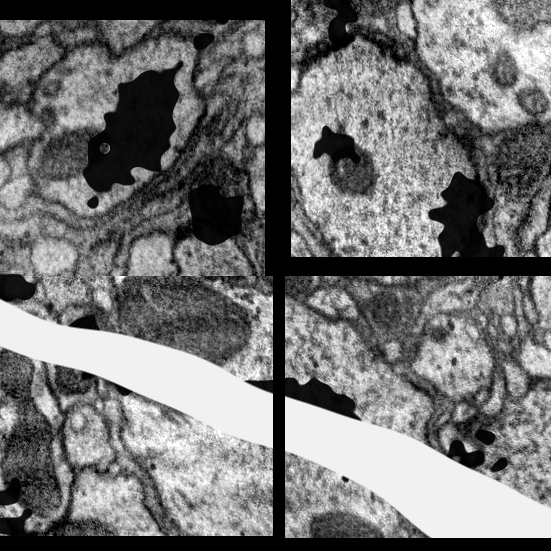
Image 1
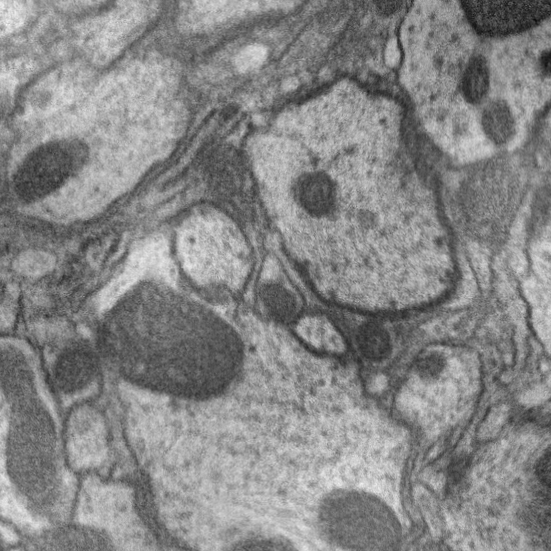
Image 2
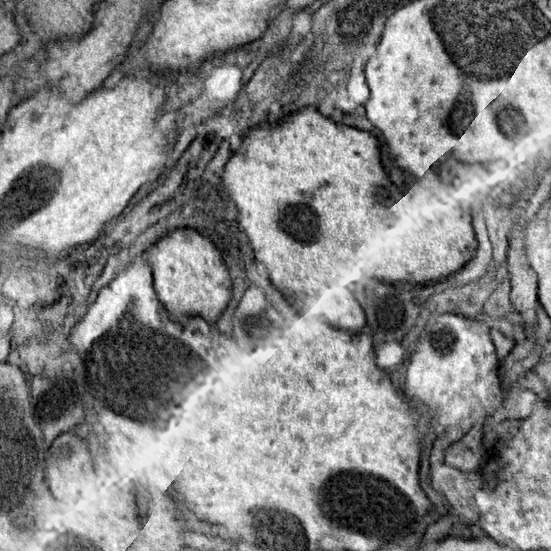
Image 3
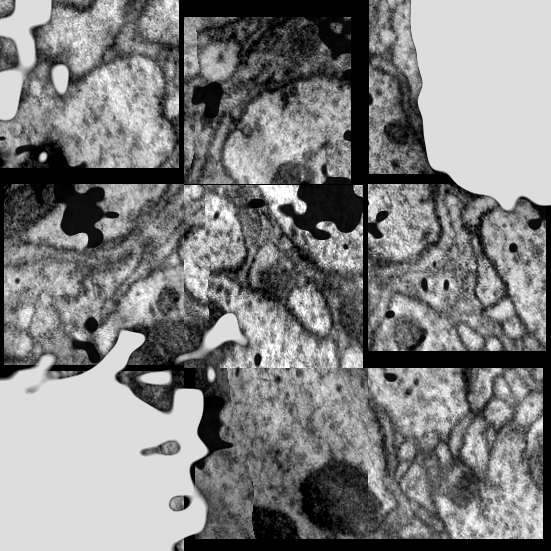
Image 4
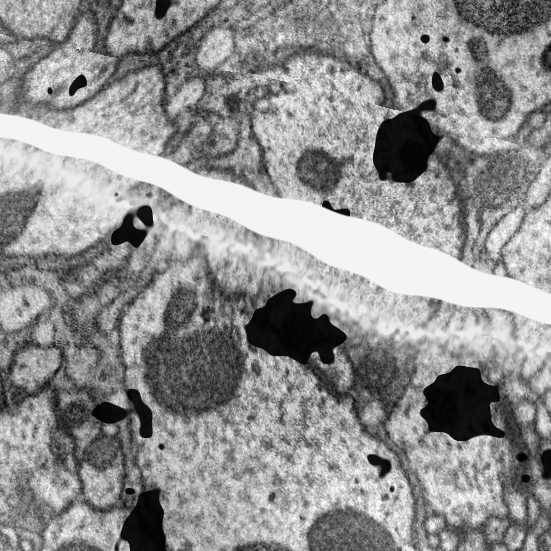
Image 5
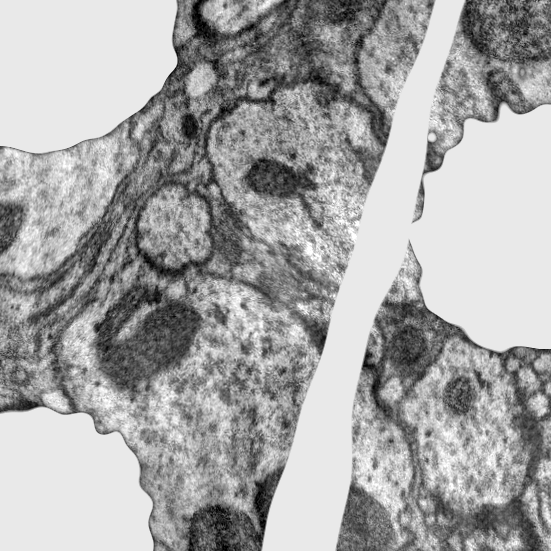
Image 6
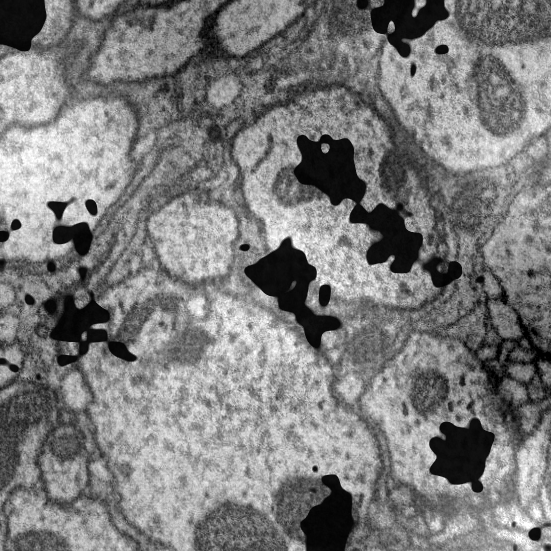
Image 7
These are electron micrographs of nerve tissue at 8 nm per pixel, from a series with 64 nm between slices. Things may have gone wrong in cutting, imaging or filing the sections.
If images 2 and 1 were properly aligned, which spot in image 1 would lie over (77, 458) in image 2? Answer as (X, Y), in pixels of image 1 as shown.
(72, 455)

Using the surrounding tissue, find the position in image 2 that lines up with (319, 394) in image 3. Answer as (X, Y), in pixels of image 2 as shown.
(308, 417)

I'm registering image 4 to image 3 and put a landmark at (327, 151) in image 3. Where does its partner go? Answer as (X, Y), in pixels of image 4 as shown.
(330, 113)

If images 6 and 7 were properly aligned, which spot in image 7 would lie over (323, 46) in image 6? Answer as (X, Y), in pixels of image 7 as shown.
(348, 50)

